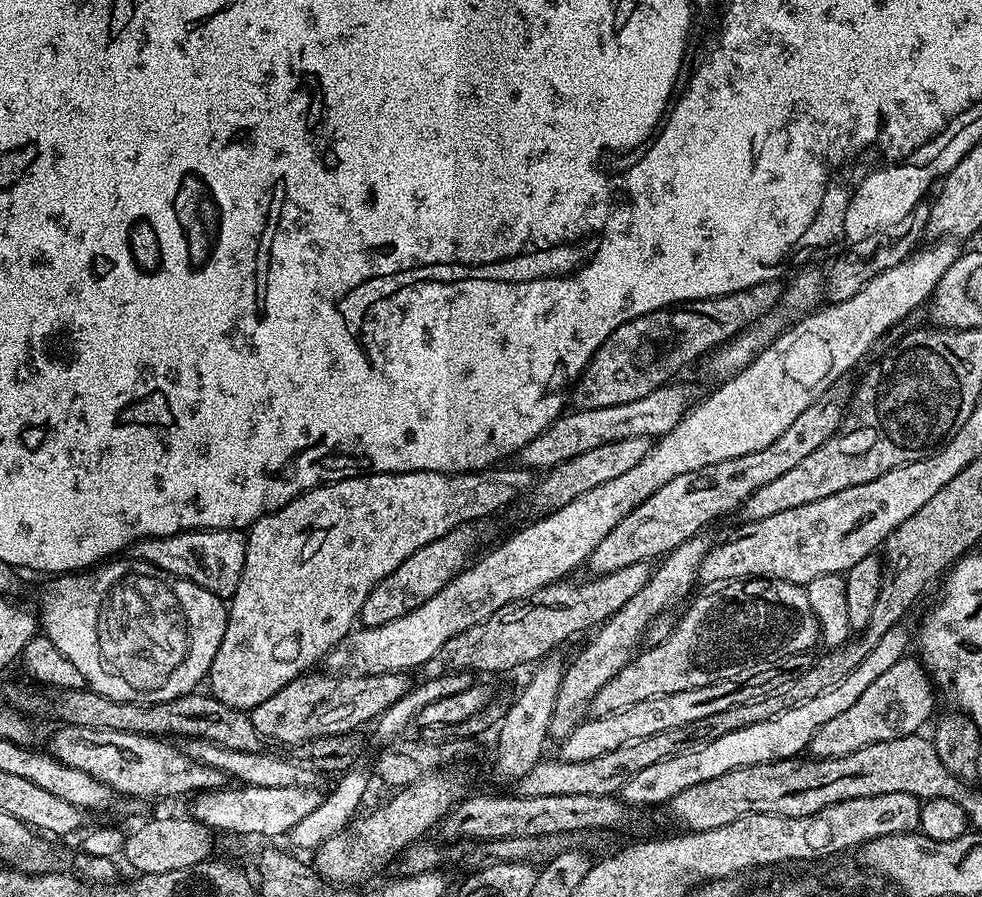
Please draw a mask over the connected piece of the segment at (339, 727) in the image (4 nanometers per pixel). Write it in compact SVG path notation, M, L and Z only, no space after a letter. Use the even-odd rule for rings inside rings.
M313 671L311 674L301 674L296 677L295 680L291 680L286 686L282 686L282 690L278 690L278 694L270 694L270 698L266 698L266 702L258 702L258 706L254 706L250 709L250 715L254 722L254 730L265 741L273 740L276 744L304 744L307 745L313 740L322 738L323 736L340 736L343 734L352 734L357 731L356 727L359 724L371 725L375 721L376 717L386 711L394 702L398 702L398 698L402 698L408 693L410 687L410 681L408 681L409 673L405 672L383 672L382 674L374 674L373 676L357 676L355 674L327 674L323 676L322 673Z

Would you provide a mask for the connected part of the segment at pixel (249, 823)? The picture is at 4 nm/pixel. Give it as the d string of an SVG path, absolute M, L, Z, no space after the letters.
M225 786L199 793L192 804L191 819L220 832L237 832L244 836L280 836L291 833L292 828L319 806L322 796L316 788L294 786Z

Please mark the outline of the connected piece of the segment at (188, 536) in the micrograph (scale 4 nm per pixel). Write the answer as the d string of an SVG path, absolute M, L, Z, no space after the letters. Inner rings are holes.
M196 528L193 532L179 532L169 536L146 536L132 545L130 552L133 557L158 570L166 570L166 574L186 578L194 582L194 586L202 586L202 590L210 590L225 602L231 601L238 590L238 578L242 578L242 566L246 562L247 535L238 528Z

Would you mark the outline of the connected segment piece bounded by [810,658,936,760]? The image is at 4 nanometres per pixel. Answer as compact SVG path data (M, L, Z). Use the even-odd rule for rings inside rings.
M905 658L894 662L886 674L881 674L869 688L862 693L862 698L850 706L838 718L830 718L818 734L814 734L810 745L813 757L825 760L838 758L846 754L854 754L862 746L870 746L874 742L886 742L903 736L914 736L932 716L932 707L936 700L932 697L934 685L932 677L919 659Z

